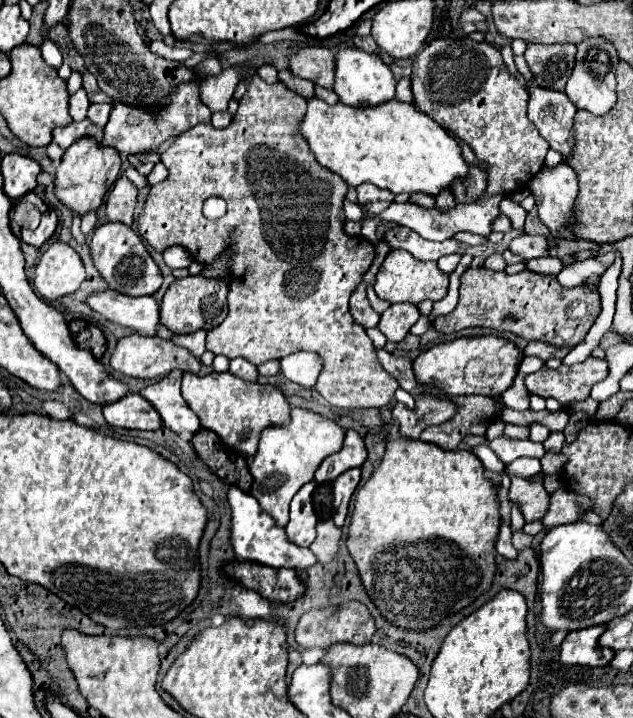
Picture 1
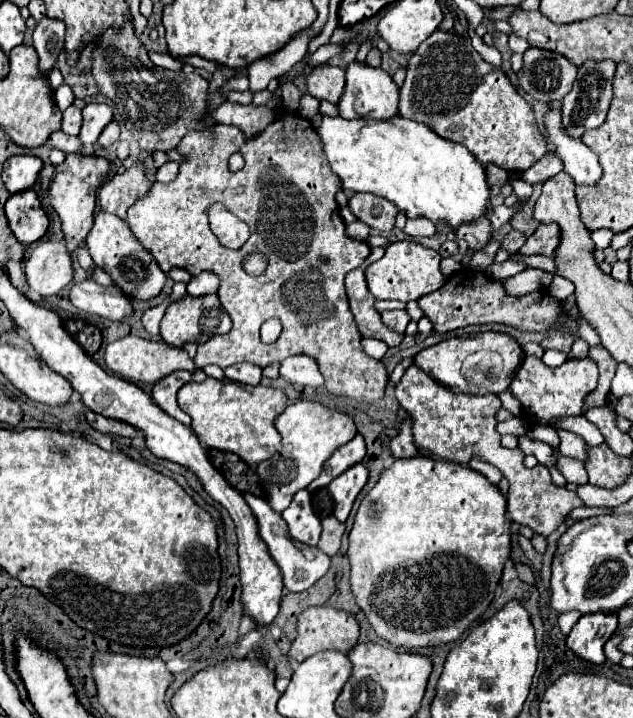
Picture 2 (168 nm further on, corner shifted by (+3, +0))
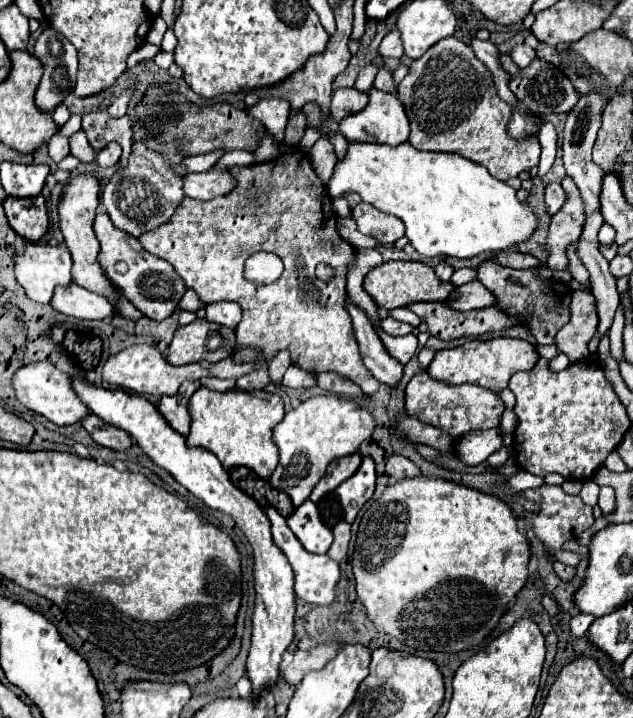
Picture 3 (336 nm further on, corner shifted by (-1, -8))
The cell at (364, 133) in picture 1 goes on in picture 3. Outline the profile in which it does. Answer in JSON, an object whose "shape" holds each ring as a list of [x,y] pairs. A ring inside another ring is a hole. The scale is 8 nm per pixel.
{"shape":[[[349,143],[347,155],[337,163],[335,173],[327,185],[331,197],[339,197],[347,191],[359,193],[361,199],[383,213],[391,213],[405,223],[407,239],[415,251],[423,257],[457,257],[471,259],[487,251],[509,251],[529,241],[537,229],[537,217],[527,203],[521,203],[515,189],[507,183],[493,179],[487,169],[455,153],[429,153],[417,151],[409,143],[399,147],[375,145],[375,143]]]}

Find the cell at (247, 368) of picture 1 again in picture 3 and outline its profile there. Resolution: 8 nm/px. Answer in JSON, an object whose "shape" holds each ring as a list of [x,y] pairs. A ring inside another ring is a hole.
{"shape":[[[255,369],[249,371],[247,375],[237,379],[237,387],[243,391],[253,391],[253,389],[263,389],[267,383],[271,383],[267,369]]]}

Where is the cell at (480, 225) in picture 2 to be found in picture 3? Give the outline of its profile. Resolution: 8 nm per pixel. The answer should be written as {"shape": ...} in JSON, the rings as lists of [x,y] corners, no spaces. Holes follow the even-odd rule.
{"shape":[[[483,261],[477,269],[477,279],[493,293],[495,307],[507,317],[517,317],[535,337],[537,345],[553,345],[557,331],[567,325],[571,317],[569,303],[571,303],[571,287],[557,279],[541,279],[539,267],[527,270],[515,270],[503,267],[493,261]]]}

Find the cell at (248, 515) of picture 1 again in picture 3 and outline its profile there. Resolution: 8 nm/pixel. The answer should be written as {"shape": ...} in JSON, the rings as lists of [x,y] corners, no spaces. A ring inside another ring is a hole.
{"shape":[[[267,507],[265,509],[271,525],[273,525],[273,541],[275,545],[287,555],[291,567],[293,567],[293,573],[295,573],[295,593],[297,597],[313,603],[313,605],[331,605],[335,601],[335,587],[339,583],[339,569],[337,569],[337,561],[329,559],[327,555],[315,555],[315,553],[309,553],[303,549],[303,545],[299,543],[299,539],[295,539],[295,535],[291,535],[291,529],[287,527],[285,523],[285,517],[277,513],[277,509],[273,507]]]}

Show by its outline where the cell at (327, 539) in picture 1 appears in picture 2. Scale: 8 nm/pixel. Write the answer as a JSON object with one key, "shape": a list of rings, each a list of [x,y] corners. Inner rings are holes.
{"shape":[[[329,517],[329,521],[323,521],[323,531],[321,531],[321,539],[317,543],[317,549],[323,551],[325,555],[333,557],[339,551],[339,543],[341,543],[341,535],[345,531],[345,525],[335,521],[333,517]]]}

